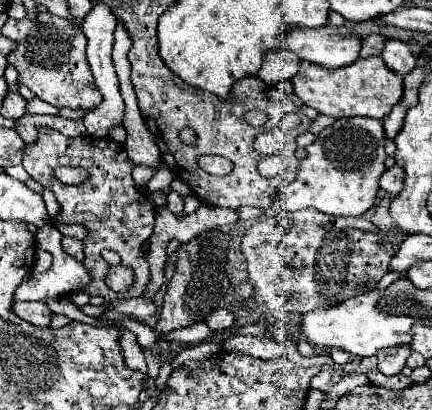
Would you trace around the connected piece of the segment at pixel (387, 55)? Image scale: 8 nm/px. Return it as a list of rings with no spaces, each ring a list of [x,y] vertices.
[[[386,41],[382,59],[386,67],[398,75],[406,75],[416,67],[416,57],[410,53],[410,49],[402,41]]]

